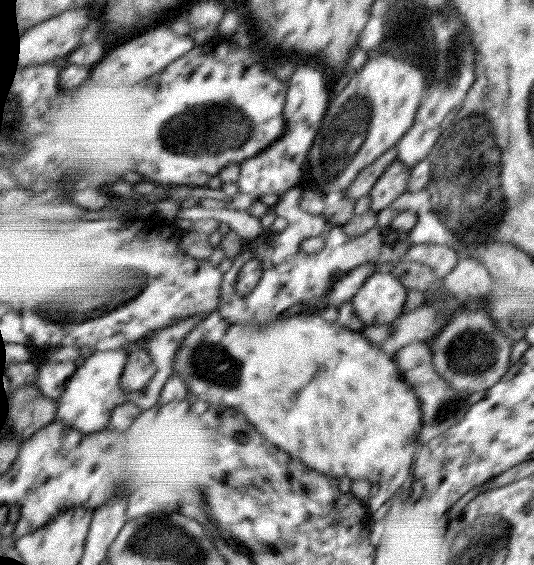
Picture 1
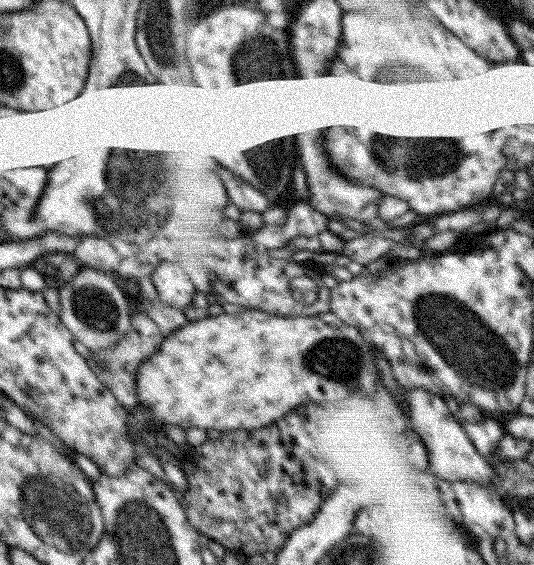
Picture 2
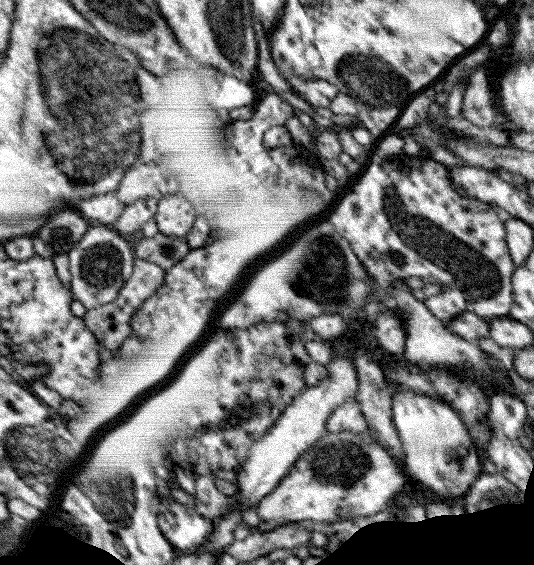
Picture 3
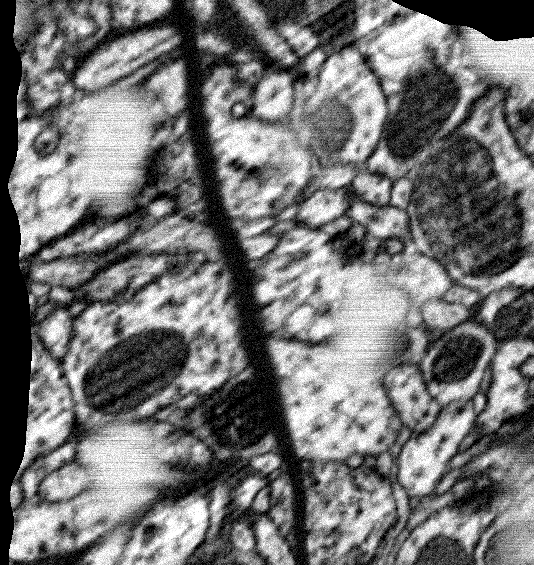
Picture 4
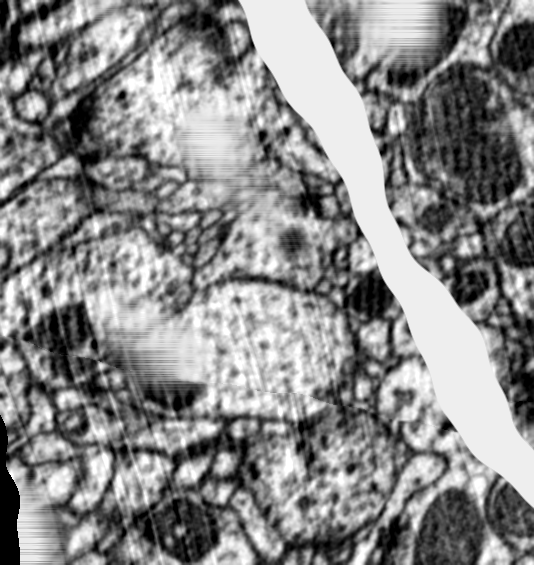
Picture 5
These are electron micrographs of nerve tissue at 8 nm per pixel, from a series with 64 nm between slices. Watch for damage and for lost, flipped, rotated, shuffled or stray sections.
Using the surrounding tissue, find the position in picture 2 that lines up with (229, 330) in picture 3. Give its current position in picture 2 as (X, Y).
(271, 422)

